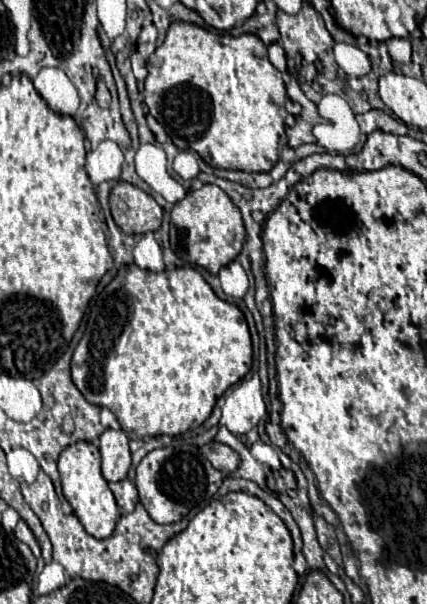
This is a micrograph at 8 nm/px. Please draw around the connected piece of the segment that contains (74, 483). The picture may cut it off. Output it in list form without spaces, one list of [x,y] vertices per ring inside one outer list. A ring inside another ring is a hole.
[[[77,442],[77,444],[67,446],[59,458],[59,476],[61,476],[63,496],[71,504],[73,514],[83,524],[85,532],[97,540],[109,538],[115,530],[115,522],[121,516],[121,512],[113,498],[113,492],[109,490],[107,480],[101,474],[99,450],[91,442]]]

